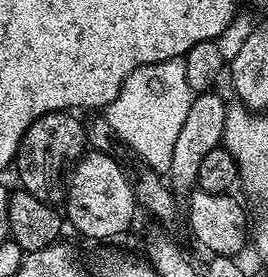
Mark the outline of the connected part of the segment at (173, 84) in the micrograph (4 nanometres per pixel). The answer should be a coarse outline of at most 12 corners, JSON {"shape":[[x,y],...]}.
{"shape":[[182,58],[125,78],[105,119],[170,173],[193,93]]}

